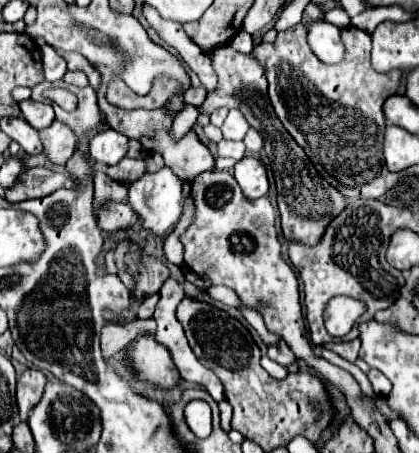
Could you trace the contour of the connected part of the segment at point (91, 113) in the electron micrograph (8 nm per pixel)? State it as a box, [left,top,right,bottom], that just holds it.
[33,80,99,138]

